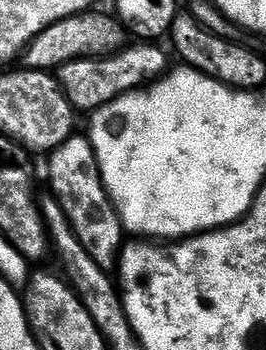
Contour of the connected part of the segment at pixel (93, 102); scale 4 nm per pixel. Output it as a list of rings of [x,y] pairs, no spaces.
[[[137,43],[134,49],[125,47],[112,56],[79,58],[69,61],[56,70],[55,76],[65,98],[73,105],[74,110],[92,111],[111,103],[115,98],[133,89],[140,89],[162,76],[170,68],[170,54],[160,49],[157,43]]]

